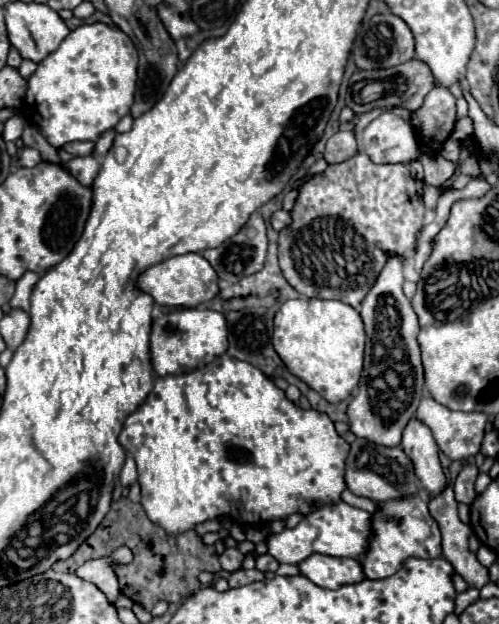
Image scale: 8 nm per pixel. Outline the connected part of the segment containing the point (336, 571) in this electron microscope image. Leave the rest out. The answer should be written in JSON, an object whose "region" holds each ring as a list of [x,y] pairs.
{"region":[[[311,554],[311,556],[307,556],[307,560],[301,560],[297,566],[305,578],[309,578],[313,584],[317,584],[321,588],[329,588],[329,590],[335,590],[343,584],[355,584],[365,578],[361,564],[353,558]]]}

